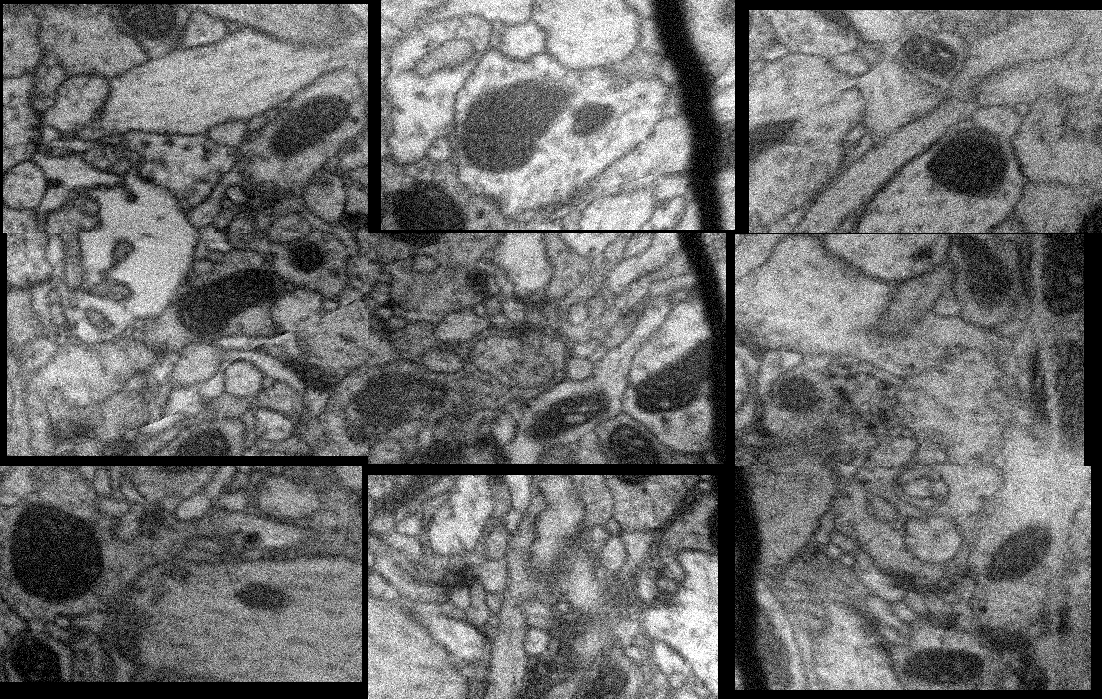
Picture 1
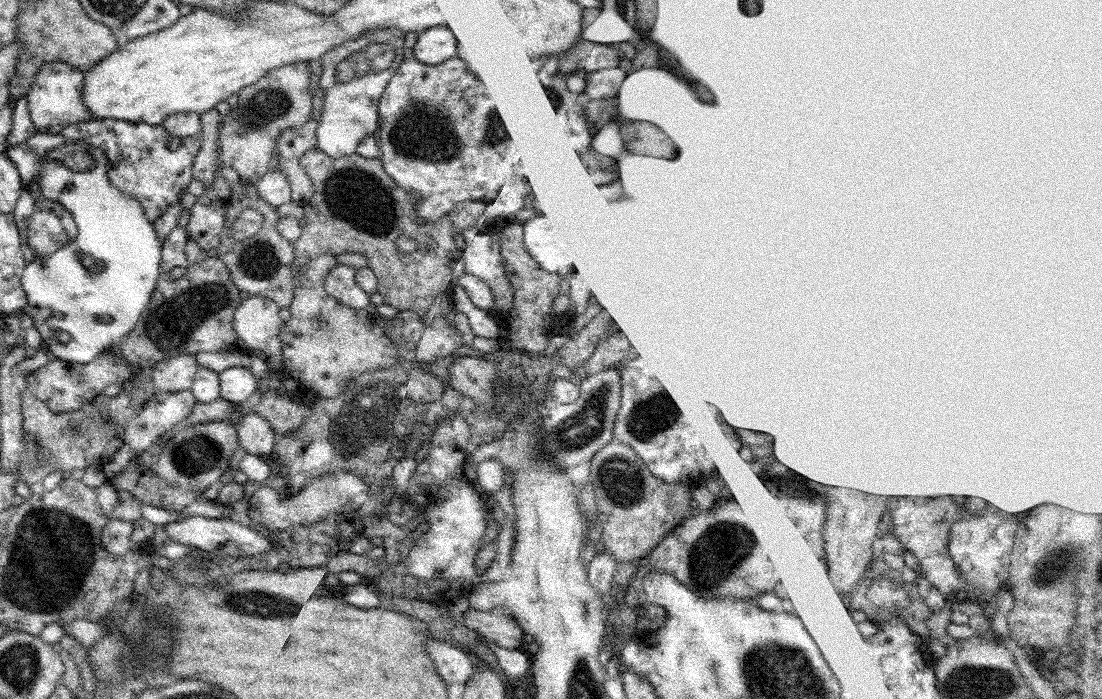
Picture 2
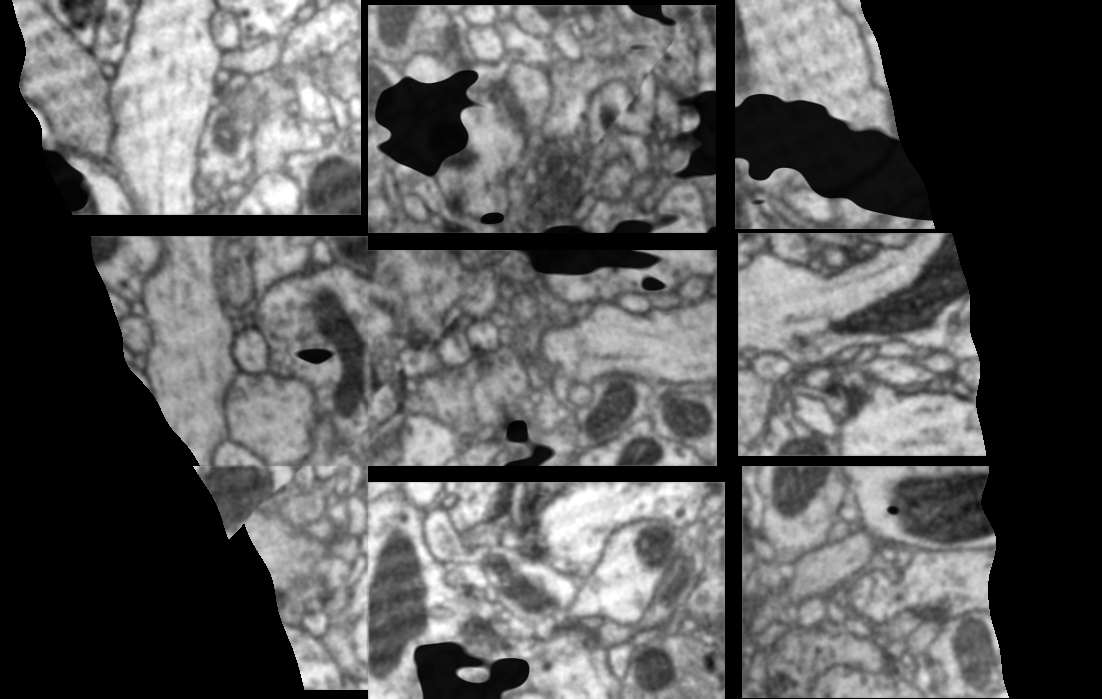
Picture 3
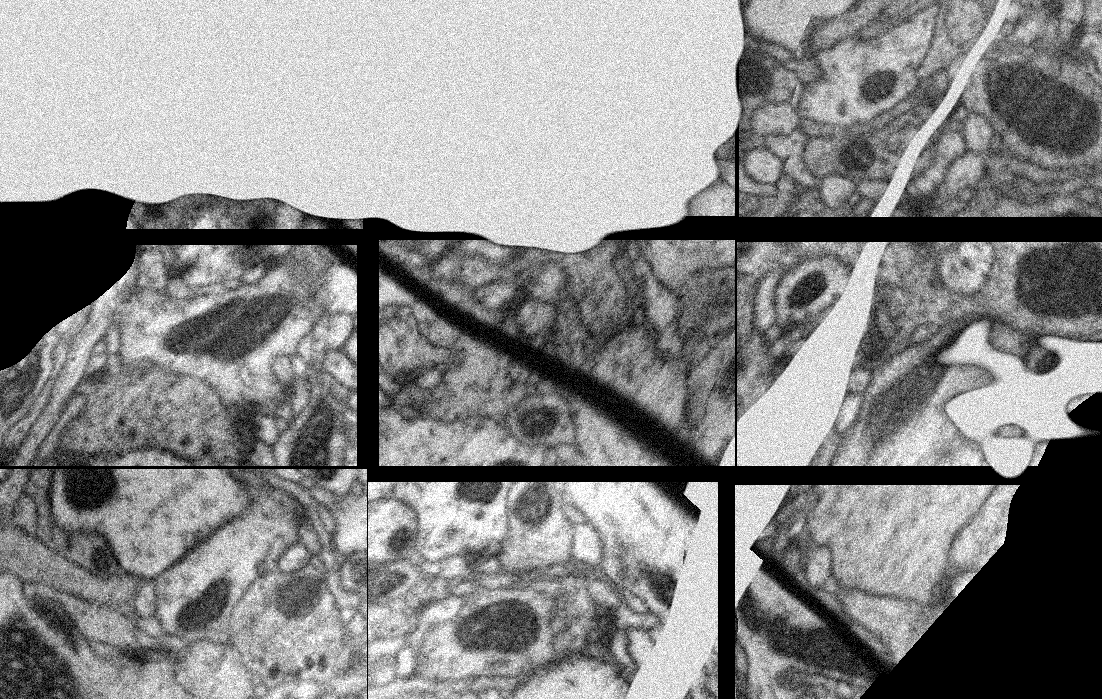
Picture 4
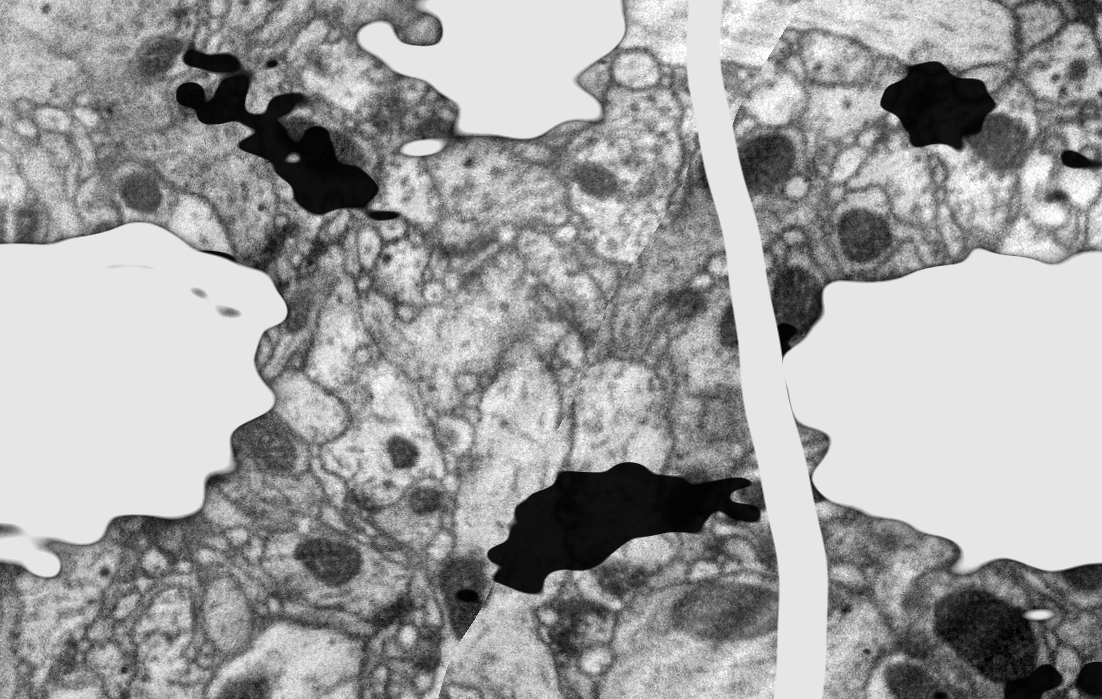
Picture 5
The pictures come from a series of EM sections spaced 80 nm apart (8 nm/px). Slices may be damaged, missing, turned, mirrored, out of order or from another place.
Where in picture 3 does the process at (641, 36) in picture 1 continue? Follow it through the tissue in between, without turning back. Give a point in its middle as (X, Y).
(283, 472)

